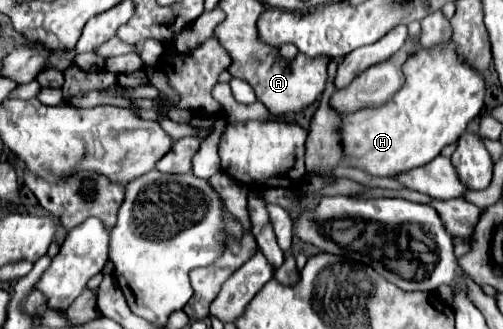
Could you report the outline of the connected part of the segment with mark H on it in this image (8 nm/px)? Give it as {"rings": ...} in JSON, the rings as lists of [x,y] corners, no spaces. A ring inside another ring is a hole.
{"rings":[[[453,42],[445,46],[435,46],[431,50],[421,48],[415,56],[411,56],[403,64],[405,84],[403,88],[385,104],[377,108],[363,108],[353,114],[347,114],[339,122],[339,136],[343,154],[349,160],[351,168],[359,168],[371,176],[397,176],[409,172],[413,168],[425,166],[433,158],[441,154],[445,146],[457,142],[457,138],[465,132],[467,124],[479,116],[485,98],[485,80],[479,72],[469,68],[463,58],[457,56]]]}

